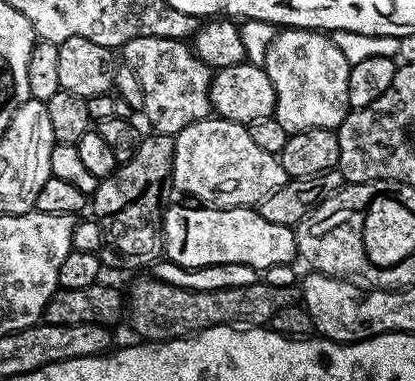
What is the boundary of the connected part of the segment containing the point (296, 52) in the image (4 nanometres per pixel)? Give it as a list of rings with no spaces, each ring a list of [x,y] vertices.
[[[283,27],[267,45],[261,64],[264,71],[273,79],[273,91],[277,95],[275,118],[281,127],[285,127],[288,135],[309,131],[313,127],[338,130],[339,125],[346,119],[351,104],[349,103],[349,71],[351,64],[341,55],[337,43],[326,32],[317,29],[293,29]]]

